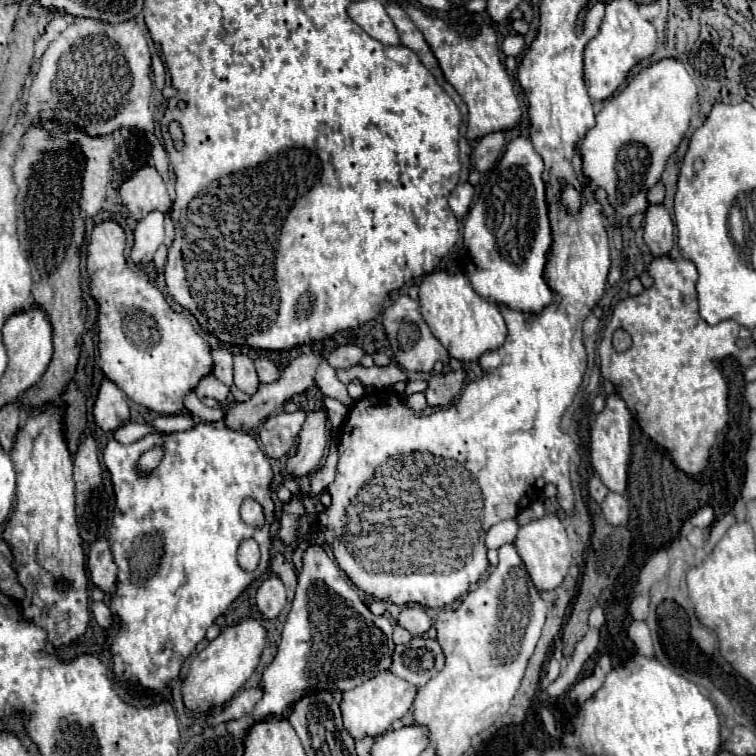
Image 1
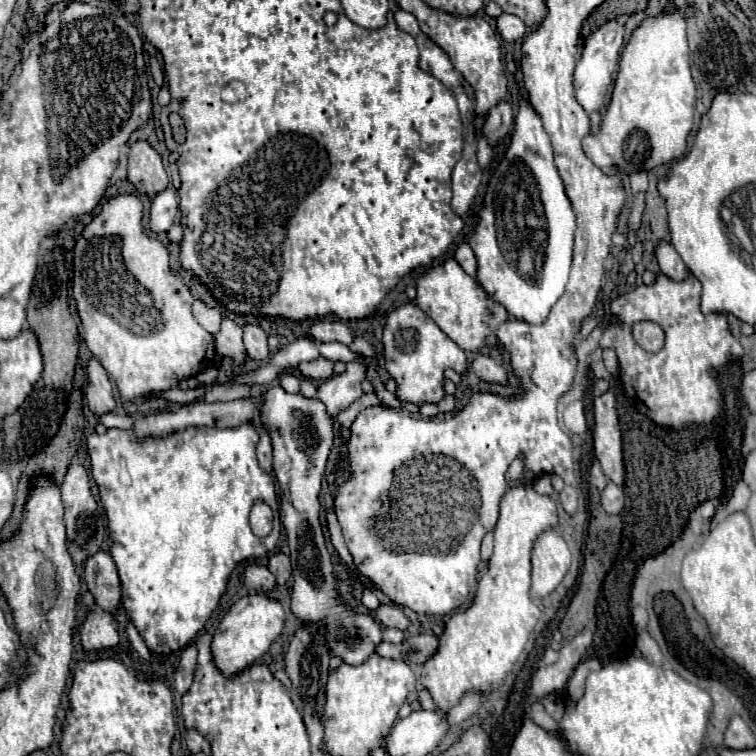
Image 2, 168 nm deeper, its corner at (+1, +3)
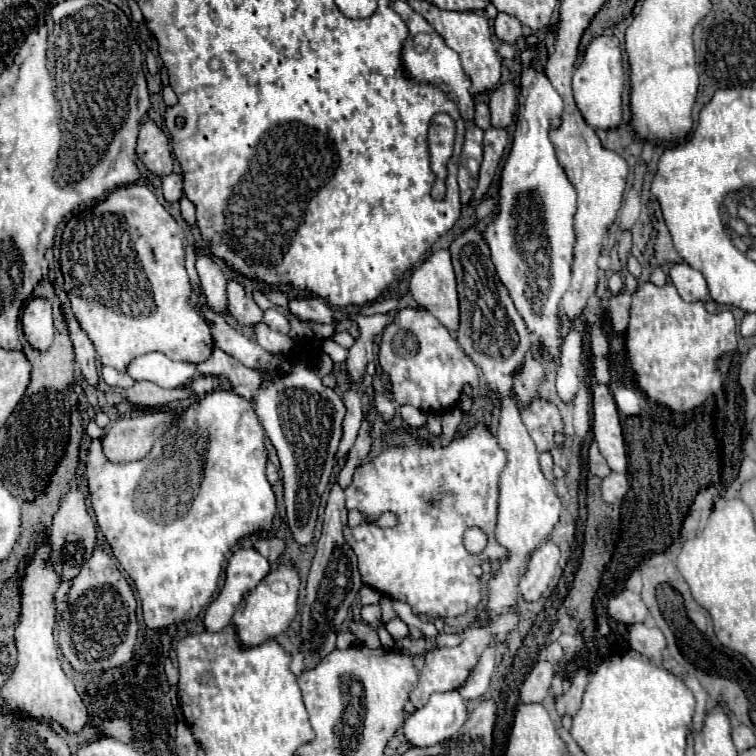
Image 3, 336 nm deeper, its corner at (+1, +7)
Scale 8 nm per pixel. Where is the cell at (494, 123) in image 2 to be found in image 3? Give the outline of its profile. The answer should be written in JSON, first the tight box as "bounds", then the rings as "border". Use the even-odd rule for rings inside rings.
{"bounds":[489,82,517,128],"border":[[[513,82],[499,84],[489,96],[491,108],[491,126],[507,128],[513,122],[517,110],[517,88]]]}

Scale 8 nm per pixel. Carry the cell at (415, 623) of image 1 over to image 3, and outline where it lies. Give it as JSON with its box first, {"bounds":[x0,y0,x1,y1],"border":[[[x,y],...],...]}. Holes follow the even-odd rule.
{"bounds":[361,604,381,626],"border":[[[379,604],[363,606],[361,608],[361,618],[363,618],[363,622],[367,622],[371,626],[379,626],[381,624],[381,608],[379,608]]]}

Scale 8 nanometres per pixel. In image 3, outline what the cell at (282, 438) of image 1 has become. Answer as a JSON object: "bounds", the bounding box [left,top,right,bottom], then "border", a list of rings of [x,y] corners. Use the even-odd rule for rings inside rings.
{"bounds":[267,452,279,484],"border":[[[269,452],[269,462],[267,462],[267,480],[275,484],[279,480],[279,460],[275,452]]]}

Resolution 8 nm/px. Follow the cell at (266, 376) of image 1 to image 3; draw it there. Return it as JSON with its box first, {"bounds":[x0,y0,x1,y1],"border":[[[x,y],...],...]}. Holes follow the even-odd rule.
{"bounds":[227,280,263,326],"border":[[[235,280],[227,282],[227,300],[229,300],[229,314],[239,324],[253,326],[263,320],[261,308],[253,302],[251,294],[247,294],[239,282],[235,282]]]}

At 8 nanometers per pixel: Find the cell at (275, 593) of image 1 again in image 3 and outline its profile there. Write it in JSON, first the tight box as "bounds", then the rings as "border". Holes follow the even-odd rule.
{"bounds":[203,548,269,632],"border":[[[239,548],[227,562],[225,568],[225,584],[217,596],[209,604],[203,616],[205,632],[221,632],[239,608],[243,594],[255,588],[269,574],[269,562],[255,548]]]}

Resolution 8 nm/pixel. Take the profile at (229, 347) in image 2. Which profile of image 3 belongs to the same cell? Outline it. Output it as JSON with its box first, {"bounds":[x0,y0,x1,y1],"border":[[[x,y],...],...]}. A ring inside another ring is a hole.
{"bounds":[195,248,227,312],"border":[[[195,248],[195,256],[197,256],[195,268],[201,278],[201,286],[207,294],[209,304],[217,312],[225,312],[227,310],[227,294],[225,294],[227,280],[223,276],[223,270],[217,266],[217,262],[209,254],[203,252],[203,248]]]}

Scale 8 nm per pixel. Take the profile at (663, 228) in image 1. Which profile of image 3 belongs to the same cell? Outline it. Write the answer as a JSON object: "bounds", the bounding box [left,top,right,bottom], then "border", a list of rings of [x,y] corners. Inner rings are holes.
{"bounds":[671,264,709,302],"border":[[[675,264],[671,268],[671,282],[679,290],[681,298],[687,302],[707,302],[709,288],[701,272],[693,270],[689,264]]]}

